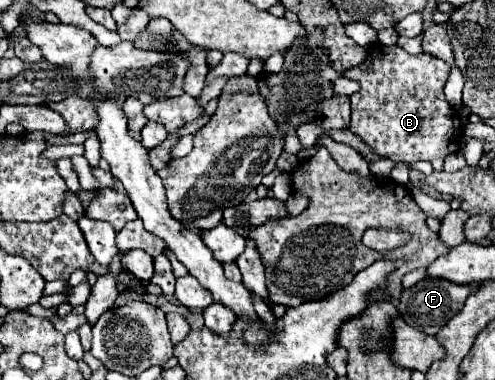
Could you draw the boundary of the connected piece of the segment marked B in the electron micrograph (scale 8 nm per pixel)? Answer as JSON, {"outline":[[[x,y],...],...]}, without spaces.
{"outline":[[[373,43],[369,47],[369,57],[343,73],[343,77],[349,77],[361,85],[361,89],[355,95],[351,95],[351,121],[349,131],[355,133],[367,147],[373,149],[373,153],[403,161],[403,163],[417,163],[417,161],[429,161],[429,163],[443,163],[443,159],[449,153],[455,153],[461,149],[461,119],[459,113],[445,101],[443,87],[449,77],[449,65],[429,53],[409,55],[399,45],[385,47],[381,43]]]}

